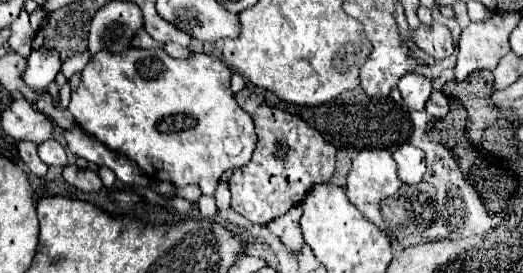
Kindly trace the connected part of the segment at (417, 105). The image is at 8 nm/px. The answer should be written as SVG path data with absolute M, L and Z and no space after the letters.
M406 74L402 76L402 80L398 80L398 90L408 108L424 110L424 104L432 92L432 84L420 74Z

